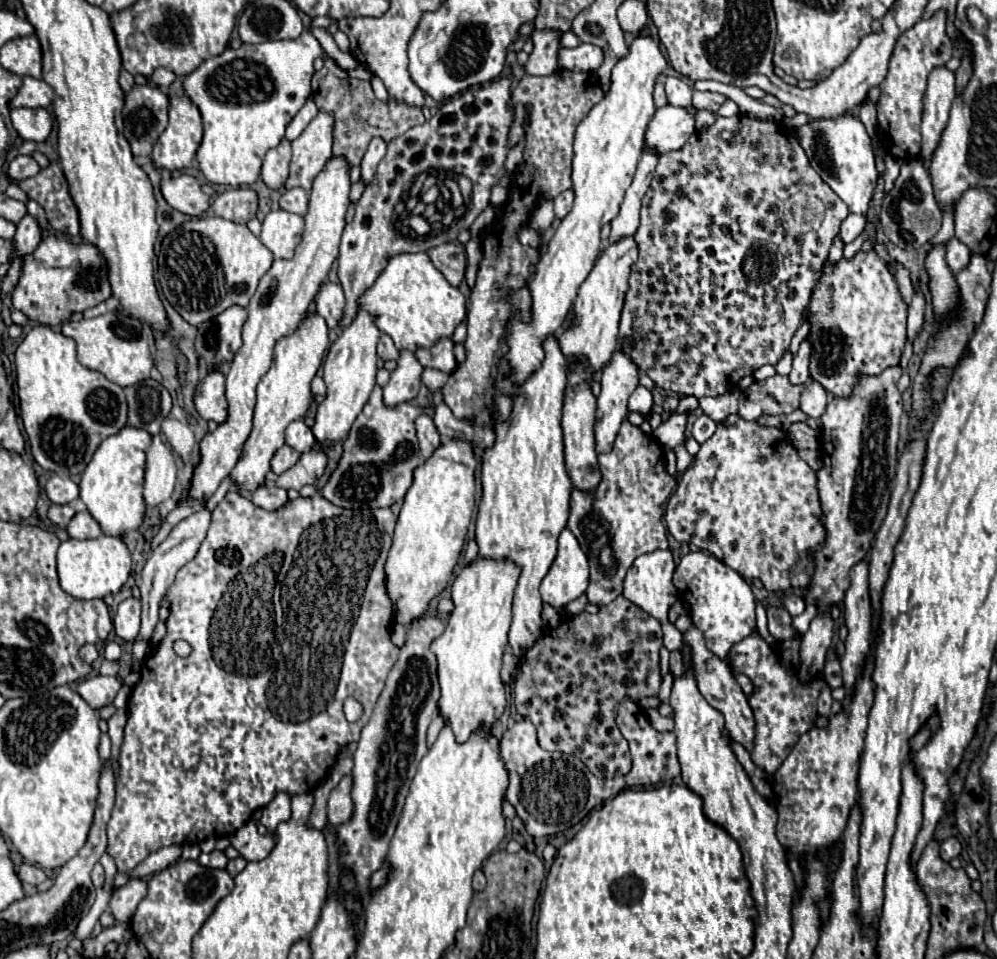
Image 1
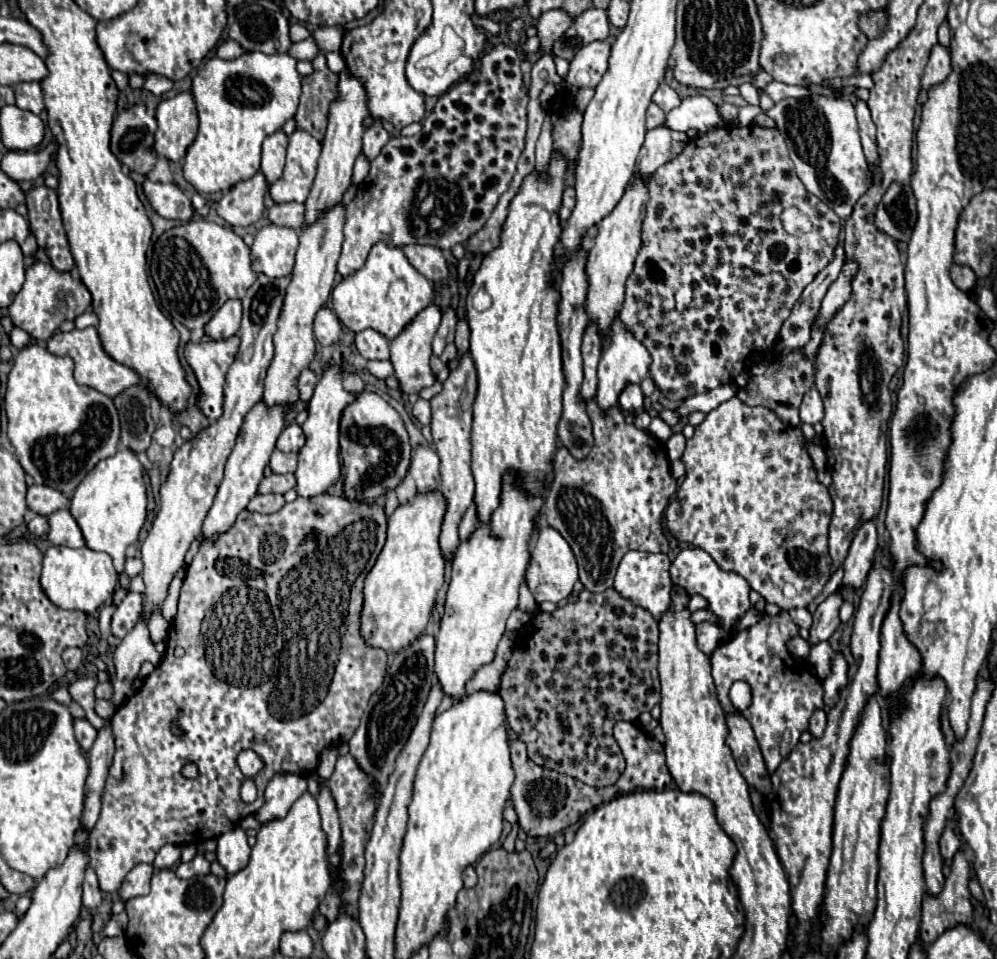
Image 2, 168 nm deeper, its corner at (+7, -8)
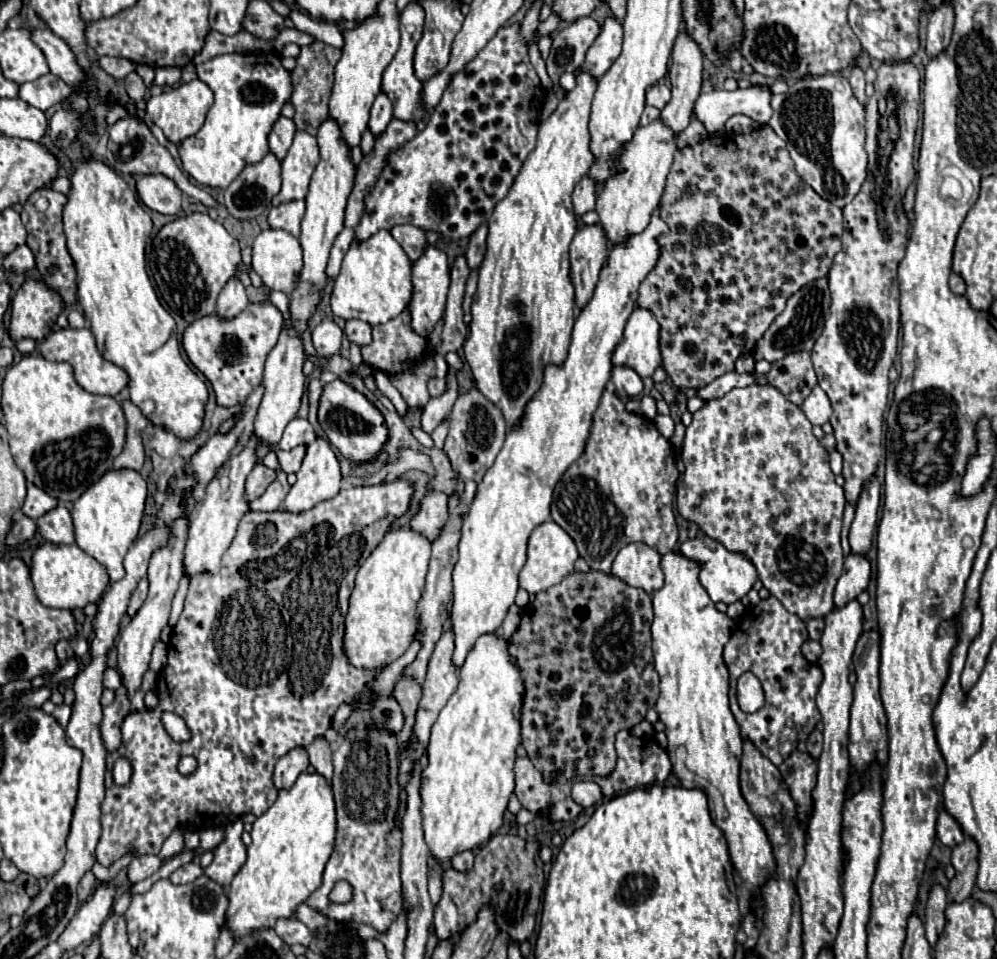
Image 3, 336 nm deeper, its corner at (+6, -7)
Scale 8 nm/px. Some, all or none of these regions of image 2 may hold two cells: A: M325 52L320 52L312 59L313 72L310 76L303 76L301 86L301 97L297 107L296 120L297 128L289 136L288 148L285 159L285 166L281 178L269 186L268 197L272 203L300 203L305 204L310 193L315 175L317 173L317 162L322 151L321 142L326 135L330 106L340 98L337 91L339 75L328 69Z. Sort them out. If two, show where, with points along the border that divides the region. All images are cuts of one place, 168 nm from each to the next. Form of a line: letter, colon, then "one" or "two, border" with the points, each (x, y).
A: two, border (296, 128), (307, 130), (320, 142)

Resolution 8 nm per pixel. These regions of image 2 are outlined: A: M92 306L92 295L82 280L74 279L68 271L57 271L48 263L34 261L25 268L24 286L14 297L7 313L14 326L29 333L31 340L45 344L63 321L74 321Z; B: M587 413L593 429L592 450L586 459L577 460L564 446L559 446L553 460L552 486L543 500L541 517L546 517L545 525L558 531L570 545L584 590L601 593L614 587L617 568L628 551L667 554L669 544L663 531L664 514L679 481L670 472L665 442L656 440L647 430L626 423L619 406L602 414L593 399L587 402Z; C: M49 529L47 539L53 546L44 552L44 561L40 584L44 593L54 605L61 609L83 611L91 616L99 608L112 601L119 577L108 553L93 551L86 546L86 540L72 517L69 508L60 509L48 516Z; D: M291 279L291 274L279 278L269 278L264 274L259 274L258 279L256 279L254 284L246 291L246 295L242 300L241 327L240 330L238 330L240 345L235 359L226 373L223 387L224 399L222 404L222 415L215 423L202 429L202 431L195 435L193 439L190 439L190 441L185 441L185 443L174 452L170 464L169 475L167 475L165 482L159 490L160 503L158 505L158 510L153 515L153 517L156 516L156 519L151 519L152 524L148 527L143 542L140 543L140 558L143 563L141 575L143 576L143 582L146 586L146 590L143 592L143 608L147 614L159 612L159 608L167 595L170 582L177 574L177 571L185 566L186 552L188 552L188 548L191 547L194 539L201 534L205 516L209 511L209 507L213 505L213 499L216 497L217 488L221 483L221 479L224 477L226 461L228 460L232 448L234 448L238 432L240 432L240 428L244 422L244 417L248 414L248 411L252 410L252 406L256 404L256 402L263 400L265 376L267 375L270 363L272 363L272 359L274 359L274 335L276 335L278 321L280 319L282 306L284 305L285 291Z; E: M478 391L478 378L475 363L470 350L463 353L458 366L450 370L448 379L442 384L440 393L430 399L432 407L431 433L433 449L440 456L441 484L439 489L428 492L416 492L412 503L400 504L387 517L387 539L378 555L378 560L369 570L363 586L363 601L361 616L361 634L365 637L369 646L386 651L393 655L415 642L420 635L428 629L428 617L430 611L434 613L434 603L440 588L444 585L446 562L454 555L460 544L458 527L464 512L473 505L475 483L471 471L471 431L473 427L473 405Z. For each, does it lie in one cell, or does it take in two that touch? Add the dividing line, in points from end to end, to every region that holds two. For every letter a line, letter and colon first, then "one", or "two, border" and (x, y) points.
A: one
B: one
C: two, border (53, 546), (69, 546), (85, 546)
D: one
E: two, border (438, 490), (446, 501), (446, 509), (439, 534), (439, 546), (441, 553), (447, 559)

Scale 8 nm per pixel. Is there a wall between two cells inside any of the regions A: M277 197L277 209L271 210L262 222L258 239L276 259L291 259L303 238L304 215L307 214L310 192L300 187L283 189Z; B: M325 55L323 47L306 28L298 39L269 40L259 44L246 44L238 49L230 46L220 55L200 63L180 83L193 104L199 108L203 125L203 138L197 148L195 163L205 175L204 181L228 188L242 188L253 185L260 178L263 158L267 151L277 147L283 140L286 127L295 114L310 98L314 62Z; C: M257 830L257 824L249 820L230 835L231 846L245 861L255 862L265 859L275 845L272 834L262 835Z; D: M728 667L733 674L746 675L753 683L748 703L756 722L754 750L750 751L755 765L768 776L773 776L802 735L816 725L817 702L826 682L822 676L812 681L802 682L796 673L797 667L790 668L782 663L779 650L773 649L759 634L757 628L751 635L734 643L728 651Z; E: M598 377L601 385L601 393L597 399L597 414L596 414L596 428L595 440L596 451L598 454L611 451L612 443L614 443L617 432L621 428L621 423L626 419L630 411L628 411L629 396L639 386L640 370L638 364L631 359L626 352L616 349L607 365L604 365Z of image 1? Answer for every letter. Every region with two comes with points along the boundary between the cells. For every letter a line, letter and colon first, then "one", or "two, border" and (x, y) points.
A: two, border (277, 208), (279, 207), (303, 216)
B: one
C: one
D: one
E: one

